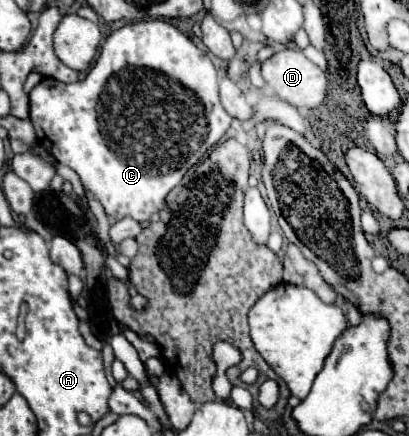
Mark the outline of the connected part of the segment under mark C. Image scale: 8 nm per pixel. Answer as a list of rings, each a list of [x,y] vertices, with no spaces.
[[[151,18],[151,20],[133,22],[133,24],[127,24],[127,26],[119,28],[119,30],[115,30],[105,40],[97,62],[93,64],[93,68],[89,70],[89,74],[83,80],[71,82],[71,84],[63,84],[63,82],[55,82],[53,78],[43,78],[29,94],[29,100],[31,100],[29,118],[31,118],[33,126],[35,126],[39,146],[43,146],[59,164],[67,164],[69,168],[73,168],[77,172],[77,176],[83,182],[83,188],[89,190],[95,196],[95,200],[101,202],[101,206],[103,206],[103,210],[105,210],[105,214],[109,218],[121,220],[121,218],[129,216],[129,218],[135,218],[137,222],[149,222],[151,214],[155,214],[155,212],[159,212],[159,210],[163,210],[167,206],[165,204],[167,194],[181,182],[185,172],[193,164],[197,164],[201,160],[201,156],[211,146],[215,146],[221,140],[221,136],[227,132],[227,128],[231,126],[231,116],[221,106],[217,90],[219,90],[217,72],[215,72],[215,66],[209,60],[209,56],[203,50],[199,50],[185,34],[181,34],[170,22],[162,18]]]

